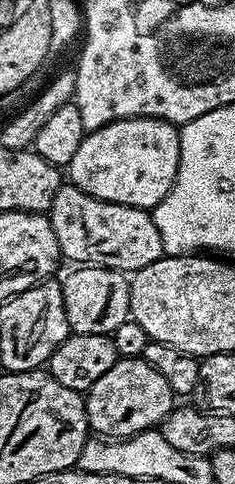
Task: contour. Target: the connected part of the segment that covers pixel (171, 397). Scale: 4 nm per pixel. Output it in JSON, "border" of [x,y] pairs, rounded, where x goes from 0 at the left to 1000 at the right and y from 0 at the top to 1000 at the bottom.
{"border":[[[511,740],[362,810],[362,829],[374,882],[443,907],[502,909],[672,882],[745,845],[753,818],[651,752],[609,740]]]}

